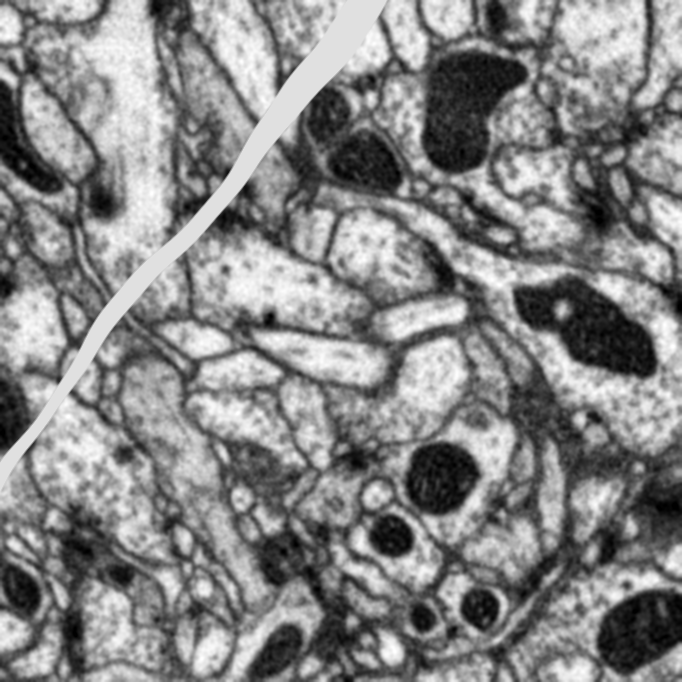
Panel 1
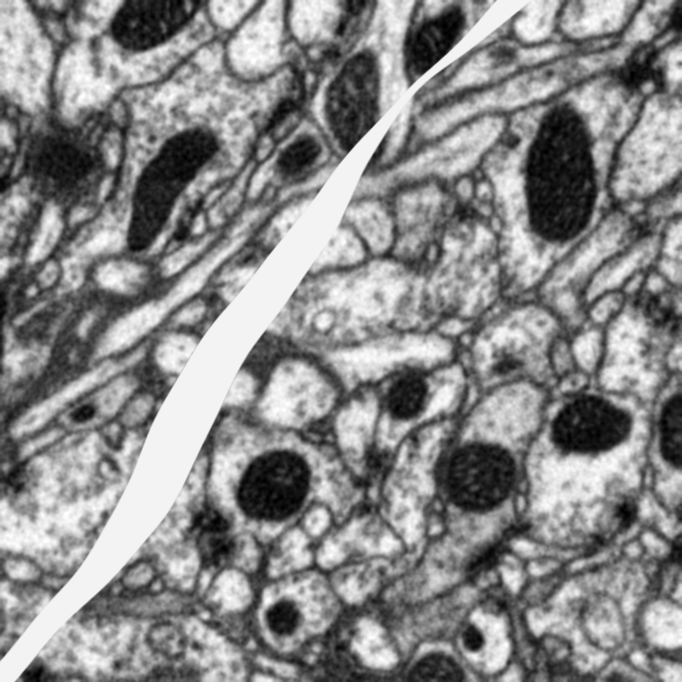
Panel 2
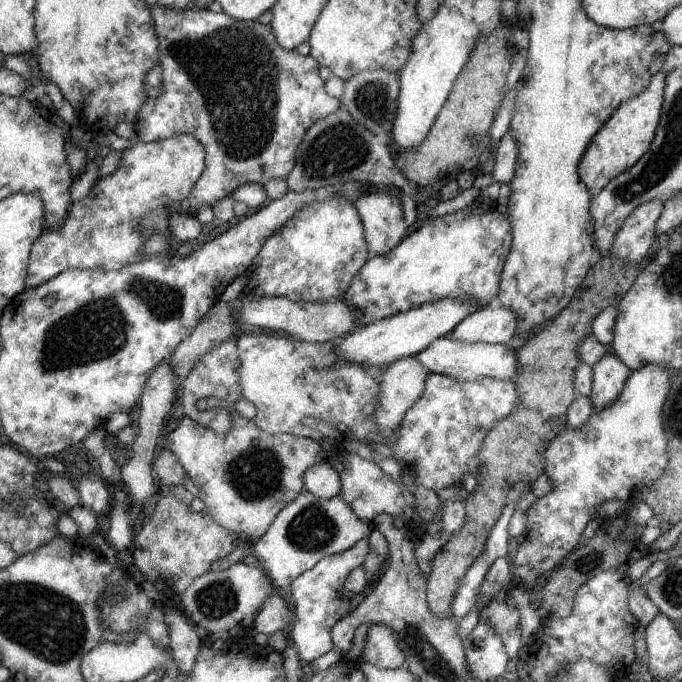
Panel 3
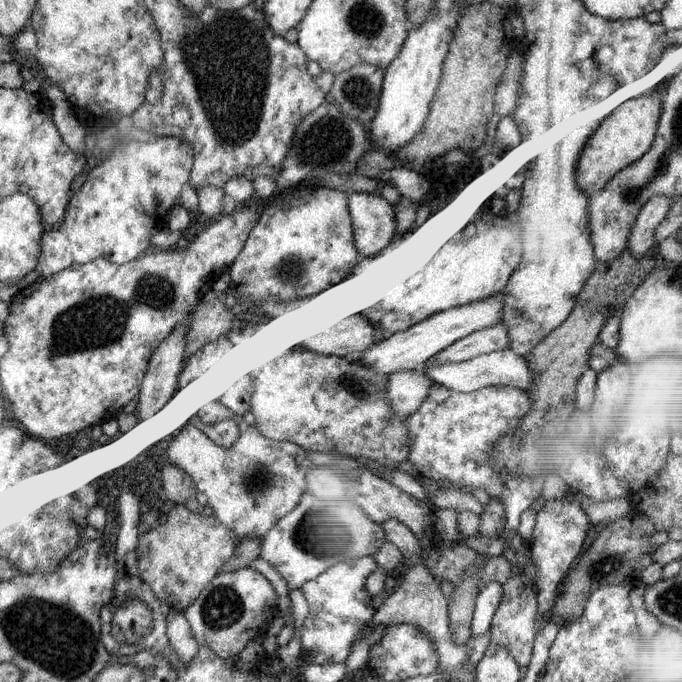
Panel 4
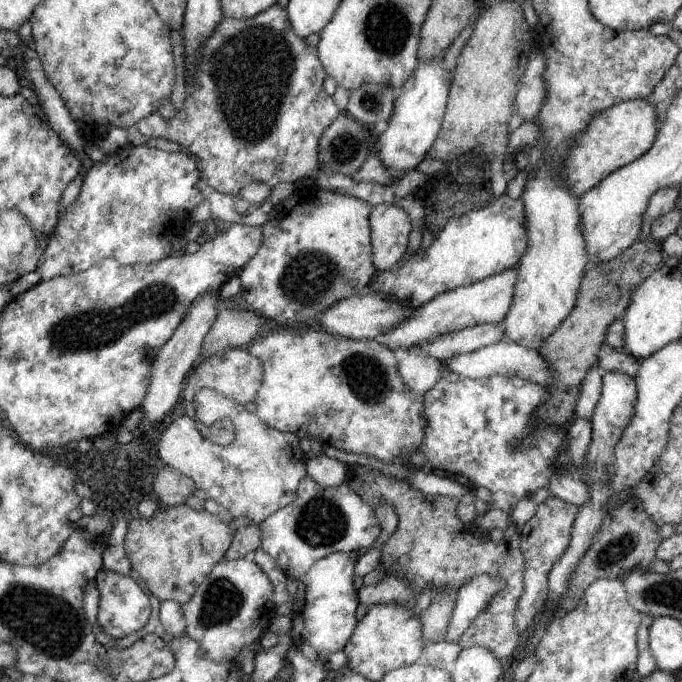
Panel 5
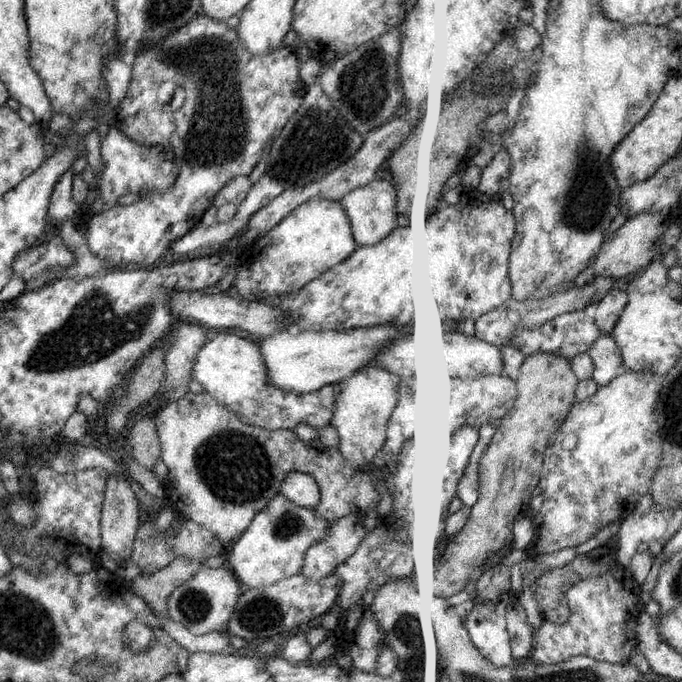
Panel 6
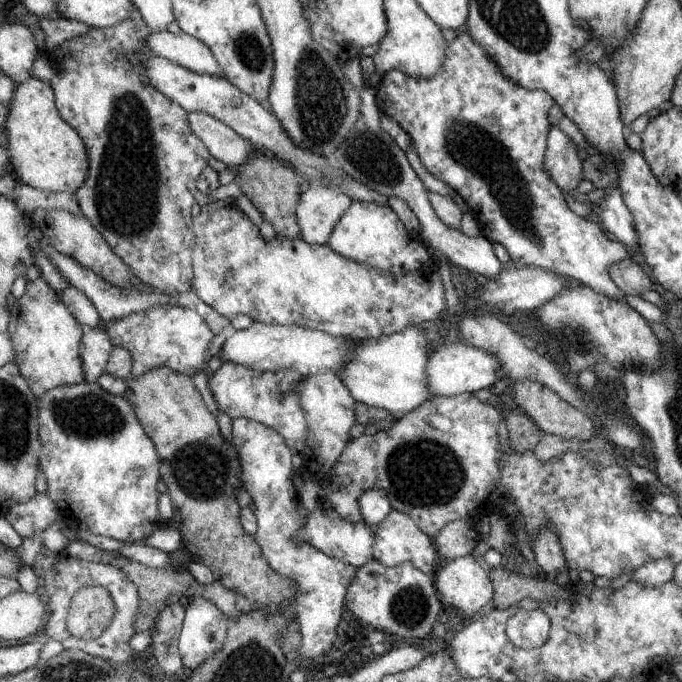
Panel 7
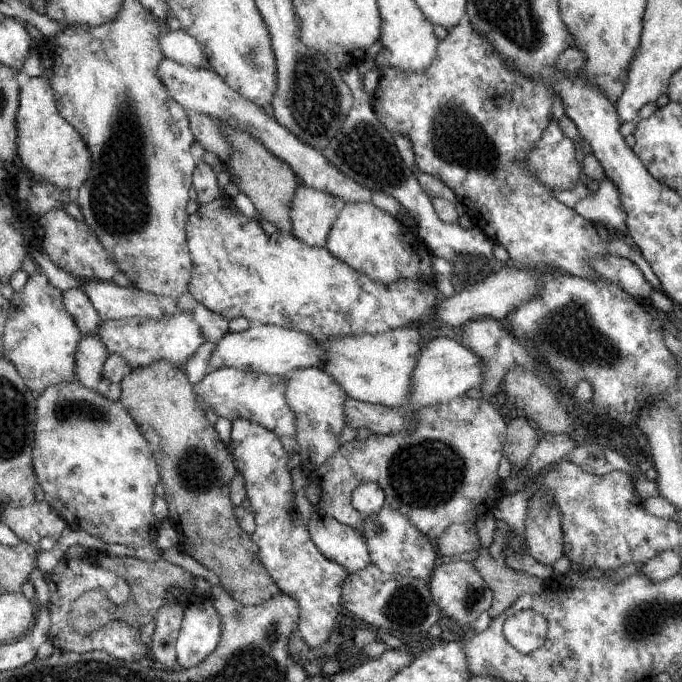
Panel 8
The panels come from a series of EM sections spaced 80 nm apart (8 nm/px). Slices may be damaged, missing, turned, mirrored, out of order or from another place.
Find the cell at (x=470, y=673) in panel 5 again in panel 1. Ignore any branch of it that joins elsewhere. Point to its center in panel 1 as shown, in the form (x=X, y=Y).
(x=214, y=640)

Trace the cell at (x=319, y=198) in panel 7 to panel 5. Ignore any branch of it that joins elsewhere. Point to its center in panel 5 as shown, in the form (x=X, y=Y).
(x=391, y=229)

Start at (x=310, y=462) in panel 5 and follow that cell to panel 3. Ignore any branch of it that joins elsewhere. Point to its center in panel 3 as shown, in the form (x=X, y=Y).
(x=322, y=480)

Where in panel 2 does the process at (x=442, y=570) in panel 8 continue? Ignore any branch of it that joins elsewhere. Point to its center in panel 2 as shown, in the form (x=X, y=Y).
(x=232, y=593)

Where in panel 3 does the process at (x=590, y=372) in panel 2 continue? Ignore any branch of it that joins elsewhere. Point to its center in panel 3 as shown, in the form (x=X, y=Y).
(x=609, y=377)

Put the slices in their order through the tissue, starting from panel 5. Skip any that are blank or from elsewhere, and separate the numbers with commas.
5, 4, 3, 1, 6, 8, 7, 2

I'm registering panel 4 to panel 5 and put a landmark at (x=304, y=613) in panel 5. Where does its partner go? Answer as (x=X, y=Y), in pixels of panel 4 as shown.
(x=313, y=619)

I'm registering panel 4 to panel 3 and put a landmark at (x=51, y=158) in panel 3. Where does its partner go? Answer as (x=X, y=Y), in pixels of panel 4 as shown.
(x=52, y=152)

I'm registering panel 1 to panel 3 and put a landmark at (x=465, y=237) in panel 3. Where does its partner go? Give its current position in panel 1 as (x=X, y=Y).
(x=223, y=253)

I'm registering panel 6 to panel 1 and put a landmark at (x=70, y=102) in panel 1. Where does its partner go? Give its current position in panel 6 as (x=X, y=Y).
(x=639, y=105)

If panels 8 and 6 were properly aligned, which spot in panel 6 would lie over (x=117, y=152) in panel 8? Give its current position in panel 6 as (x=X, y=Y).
(x=586, y=151)

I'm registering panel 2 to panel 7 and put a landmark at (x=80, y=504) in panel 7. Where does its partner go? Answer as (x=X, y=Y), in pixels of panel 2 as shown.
(x=612, y=512)

